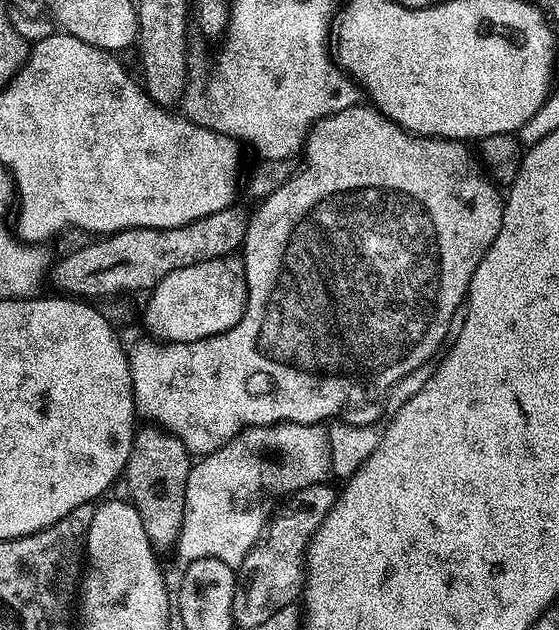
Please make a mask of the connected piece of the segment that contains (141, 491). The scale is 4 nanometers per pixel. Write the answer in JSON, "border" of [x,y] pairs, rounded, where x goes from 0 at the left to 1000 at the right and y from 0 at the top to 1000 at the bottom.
{"border":[[[258,676],[236,695],[233,725],[222,741],[218,760],[220,765],[229,765],[227,790],[247,808],[247,821],[254,821],[254,840],[261,840],[265,857],[286,870],[293,865],[306,867],[322,849],[322,833],[329,825],[333,763],[340,757],[347,729],[333,706],[326,706],[322,695],[293,678]]]}

